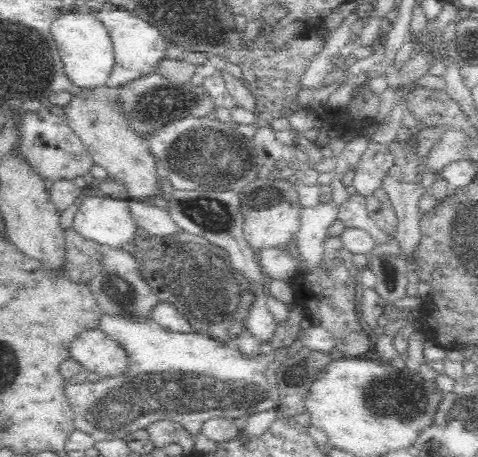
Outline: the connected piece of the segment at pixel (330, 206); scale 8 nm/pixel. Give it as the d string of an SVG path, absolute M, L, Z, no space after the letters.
M330 198L318 202L316 206L301 208L296 239L301 258L309 266L315 266L322 260L322 242L329 237L328 228L337 219L337 214L338 207Z

